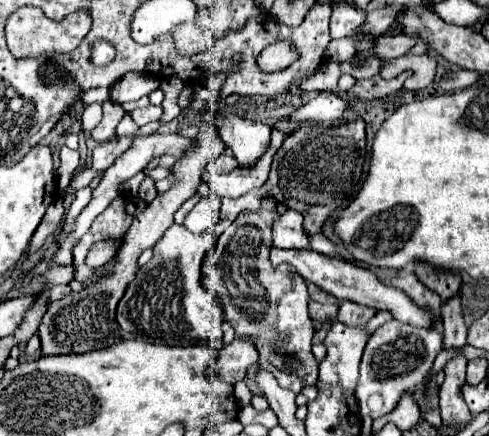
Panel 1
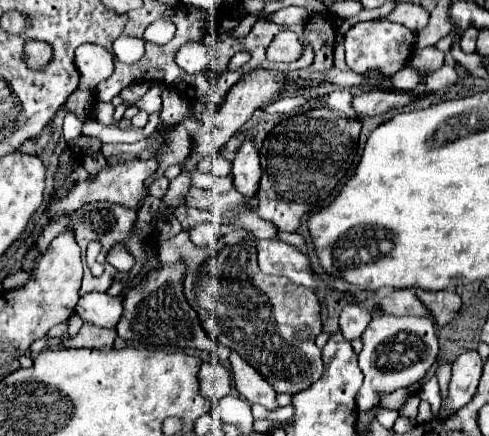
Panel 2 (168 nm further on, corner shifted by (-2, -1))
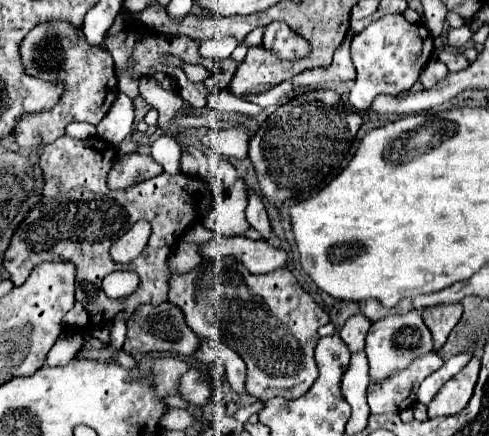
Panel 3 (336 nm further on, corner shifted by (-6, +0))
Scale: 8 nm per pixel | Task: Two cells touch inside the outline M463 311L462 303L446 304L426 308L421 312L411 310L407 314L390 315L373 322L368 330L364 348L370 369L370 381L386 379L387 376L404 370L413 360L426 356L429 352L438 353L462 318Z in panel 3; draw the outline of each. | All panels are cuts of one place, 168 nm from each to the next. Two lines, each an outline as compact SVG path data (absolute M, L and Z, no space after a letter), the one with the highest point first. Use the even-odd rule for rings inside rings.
M462 303L434 306L434 308L426 308L421 311L423 321L432 335L434 352L438 353L446 344L449 334L462 318L463 311Z
M411 310L407 314L390 315L377 320L371 324L368 330L364 348L370 369L370 373L368 373L370 381L386 379L394 372L404 370L413 360L433 351L432 335L423 321L420 311Z

